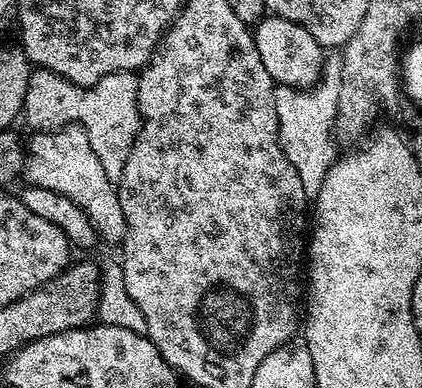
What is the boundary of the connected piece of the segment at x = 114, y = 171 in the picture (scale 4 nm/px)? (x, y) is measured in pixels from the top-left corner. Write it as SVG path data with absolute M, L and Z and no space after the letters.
M35 67L25 89L22 114L27 115L27 123L35 131L62 129L68 125L84 127L93 145L93 153L101 161L105 174L118 181L125 169L125 161L133 149L139 135L139 101L137 91L139 81L136 72L113 73L92 87L79 87L65 77L44 67Z

